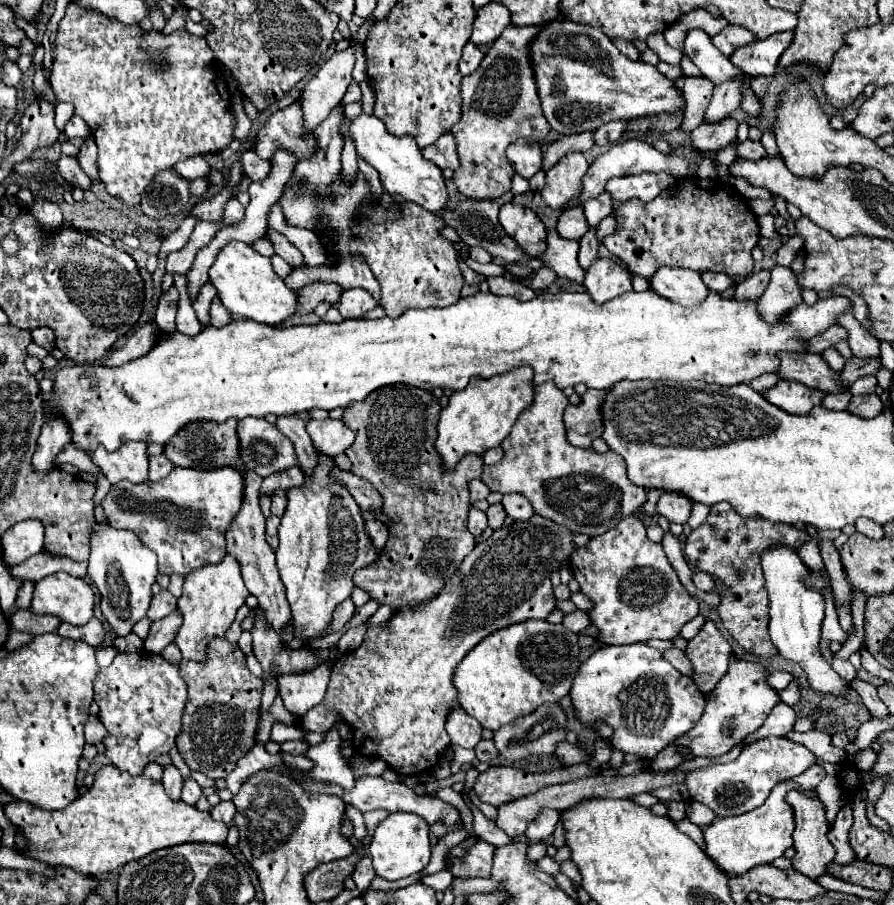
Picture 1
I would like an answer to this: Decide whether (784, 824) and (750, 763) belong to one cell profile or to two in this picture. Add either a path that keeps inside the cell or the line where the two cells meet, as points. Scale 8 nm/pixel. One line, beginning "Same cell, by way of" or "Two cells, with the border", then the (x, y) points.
Two cells, with the border (717, 818), (740, 816), (748, 811), (752, 811), (752, 809), (756, 809), (756, 807), (760, 807), (780, 781), (789, 780)

